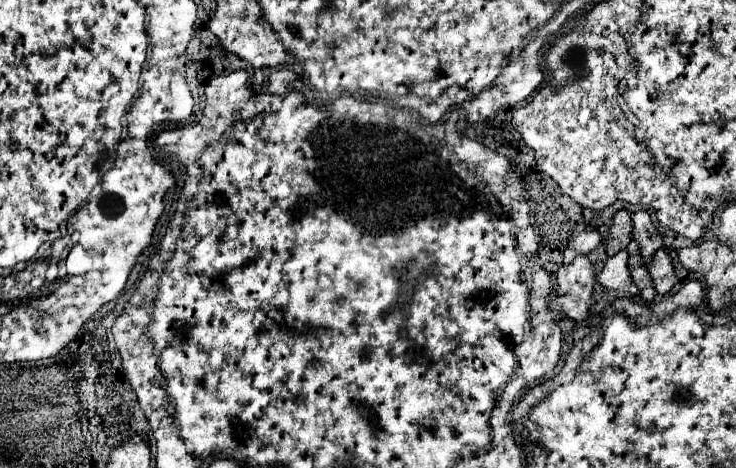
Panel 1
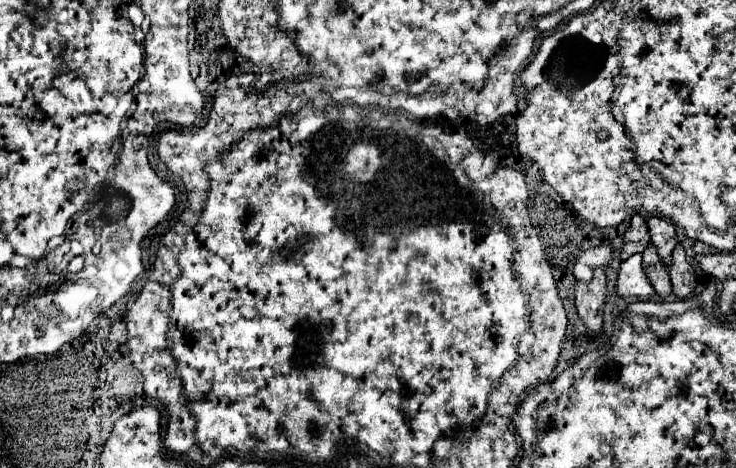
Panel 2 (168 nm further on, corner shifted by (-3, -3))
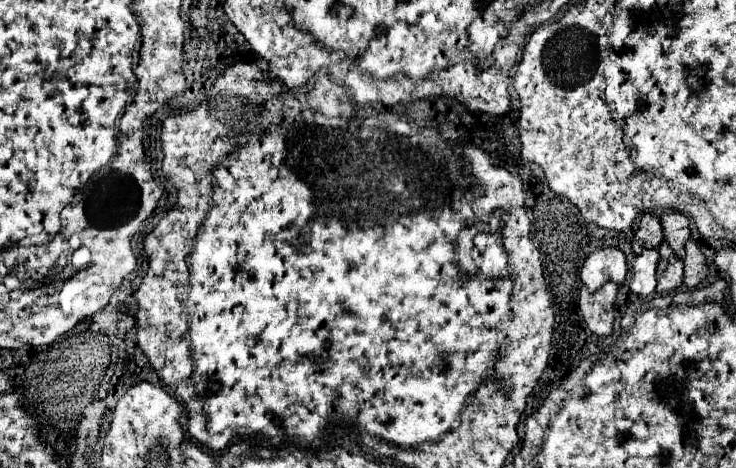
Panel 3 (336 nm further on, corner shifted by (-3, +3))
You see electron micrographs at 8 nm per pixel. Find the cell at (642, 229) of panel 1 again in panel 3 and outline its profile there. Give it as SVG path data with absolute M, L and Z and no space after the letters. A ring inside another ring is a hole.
M662 213L660 215L664 239L672 247L676 257L684 257L684 243L690 239L690 227L688 219L682 213Z

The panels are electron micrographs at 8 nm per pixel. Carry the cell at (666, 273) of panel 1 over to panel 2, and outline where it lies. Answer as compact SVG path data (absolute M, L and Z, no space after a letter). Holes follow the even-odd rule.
M678 245L674 249L674 261L670 265L670 277L672 277L672 287L674 287L672 293L680 299L688 297L698 287L698 275L692 269L692 263L690 263L682 245Z

